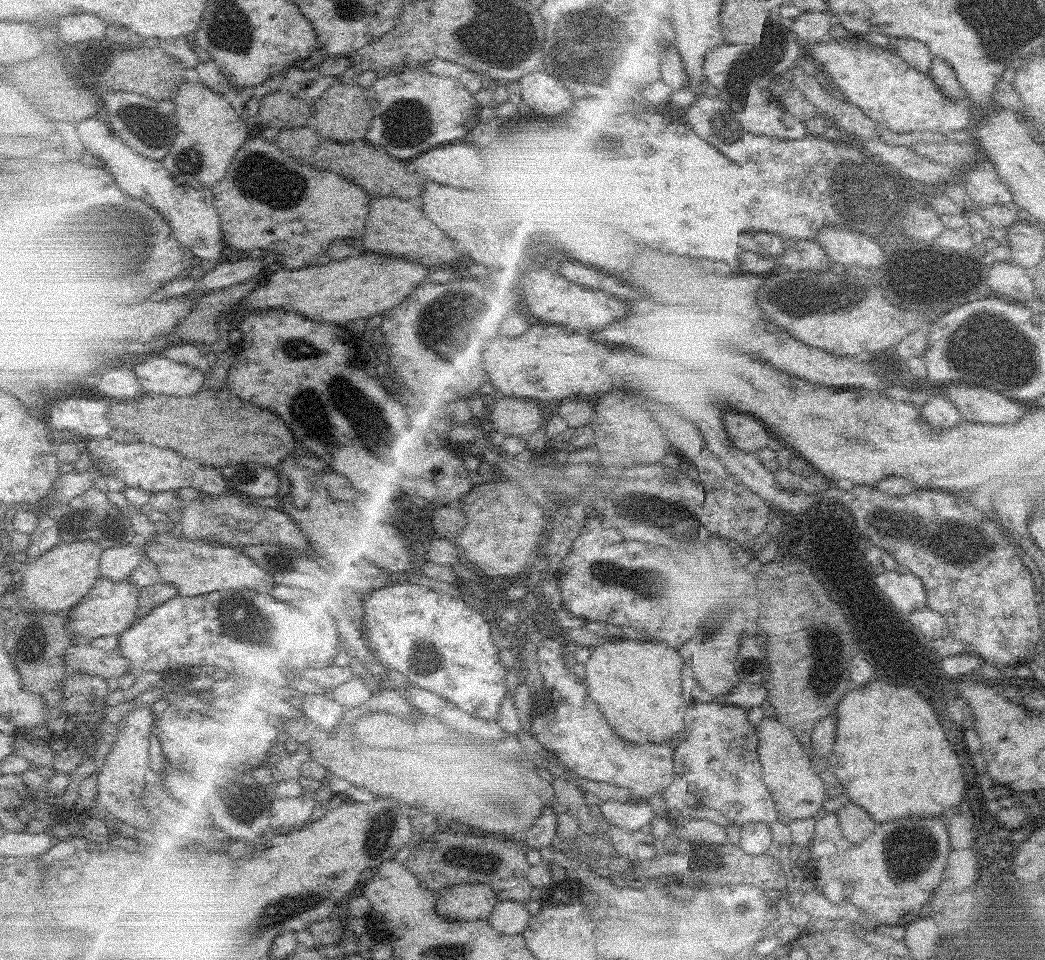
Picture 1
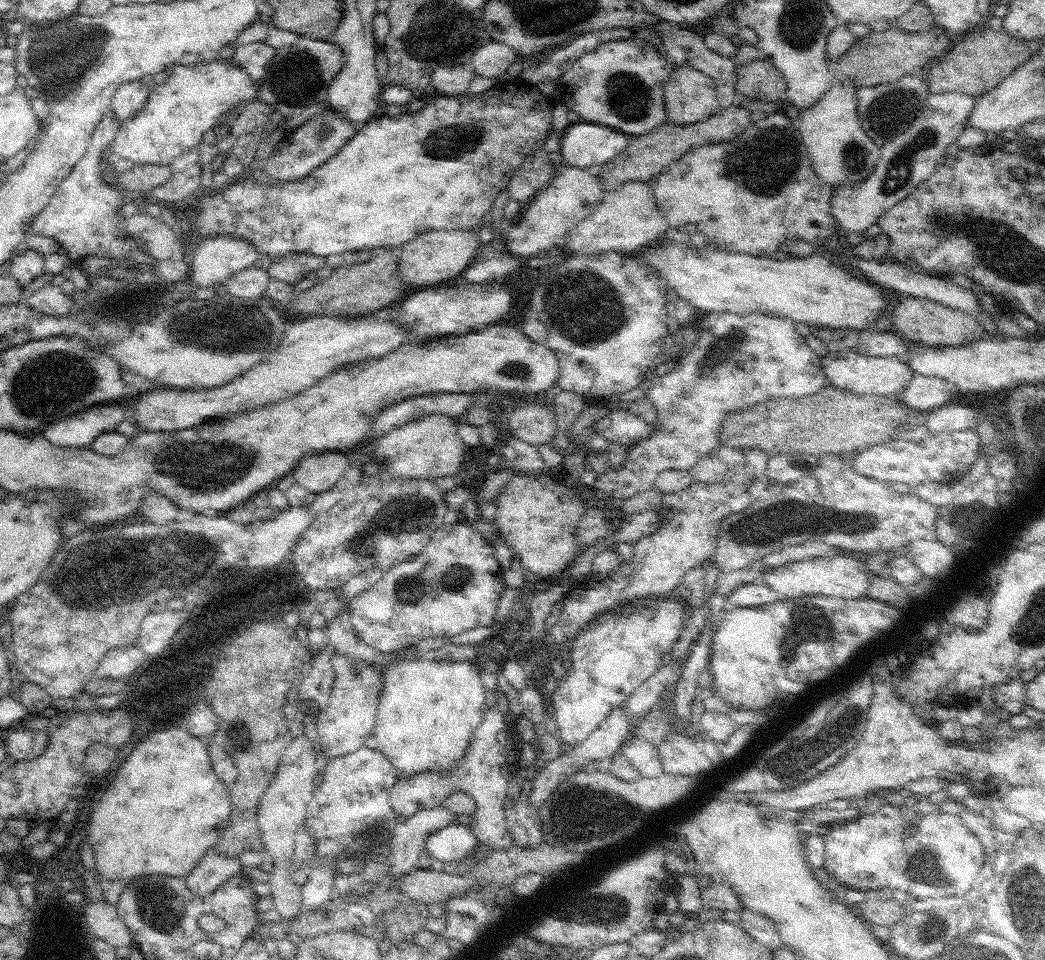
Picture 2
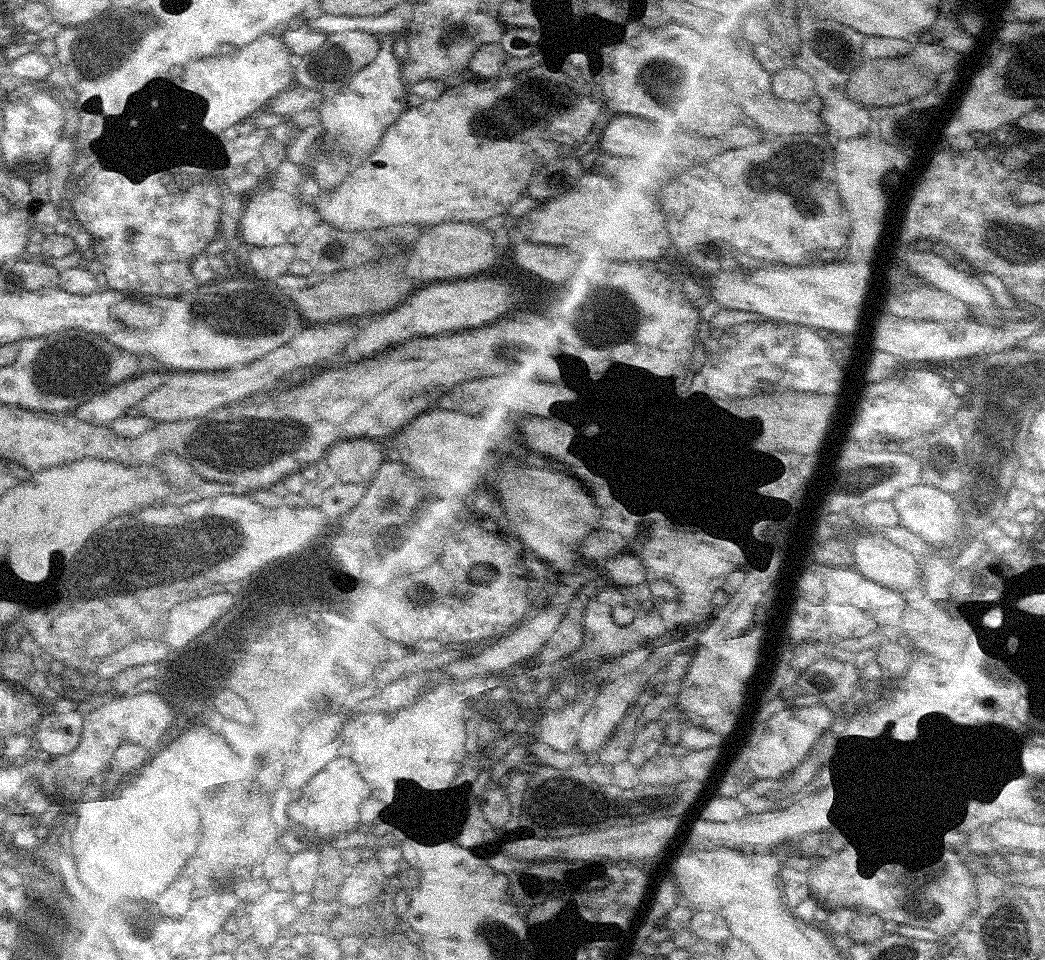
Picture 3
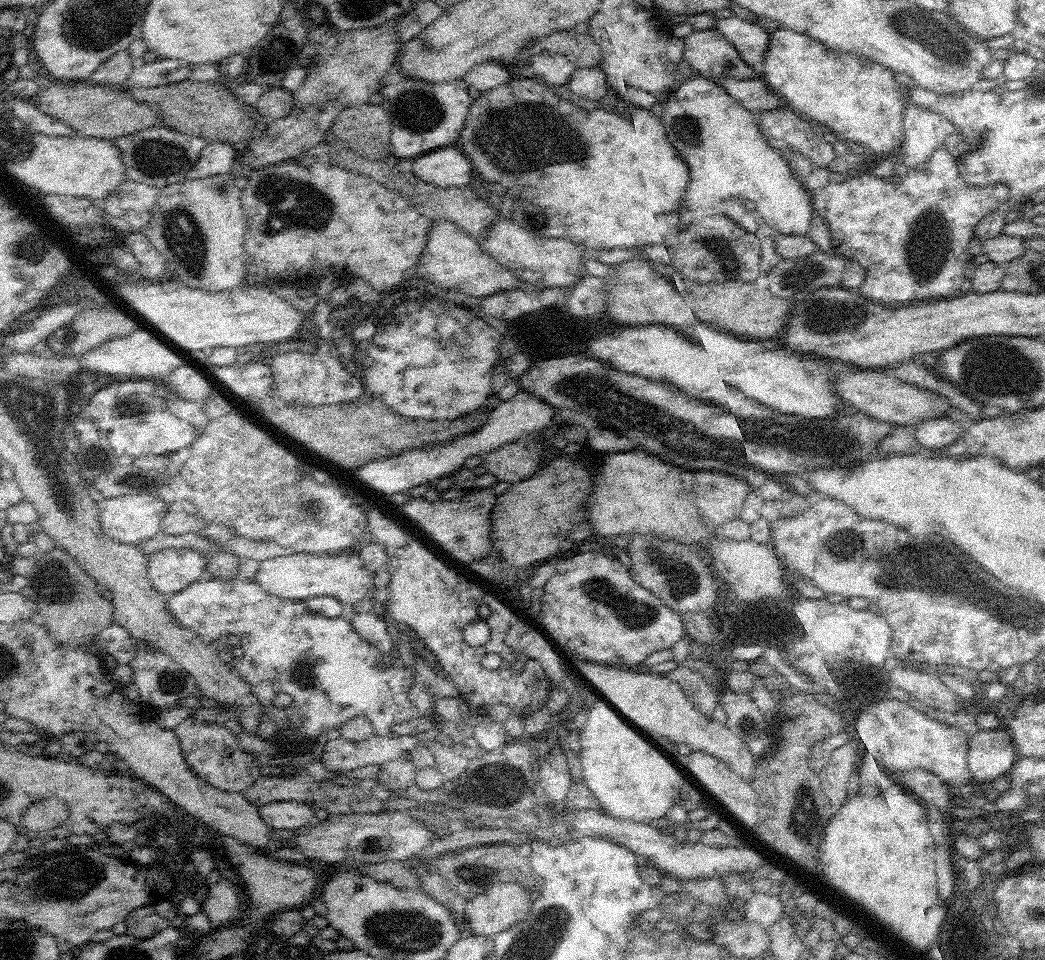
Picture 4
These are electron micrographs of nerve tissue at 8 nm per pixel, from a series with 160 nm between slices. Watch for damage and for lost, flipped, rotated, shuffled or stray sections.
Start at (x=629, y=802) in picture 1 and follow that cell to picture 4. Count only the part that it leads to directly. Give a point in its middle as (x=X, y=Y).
(x=576, y=934)

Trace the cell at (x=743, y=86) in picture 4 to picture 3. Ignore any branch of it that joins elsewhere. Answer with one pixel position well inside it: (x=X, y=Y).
(x=291, y=100)

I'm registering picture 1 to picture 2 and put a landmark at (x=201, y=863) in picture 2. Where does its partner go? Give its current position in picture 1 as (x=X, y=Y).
(x=859, y=825)

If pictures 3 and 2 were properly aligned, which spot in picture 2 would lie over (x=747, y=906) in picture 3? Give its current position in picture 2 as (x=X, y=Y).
(x=770, y=876)

